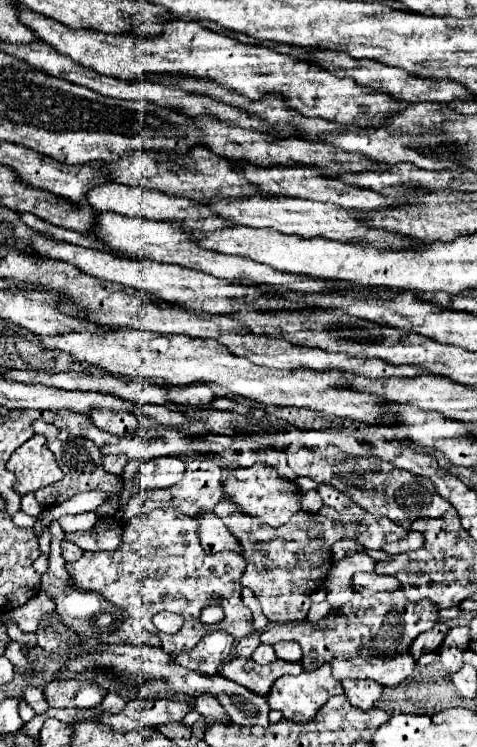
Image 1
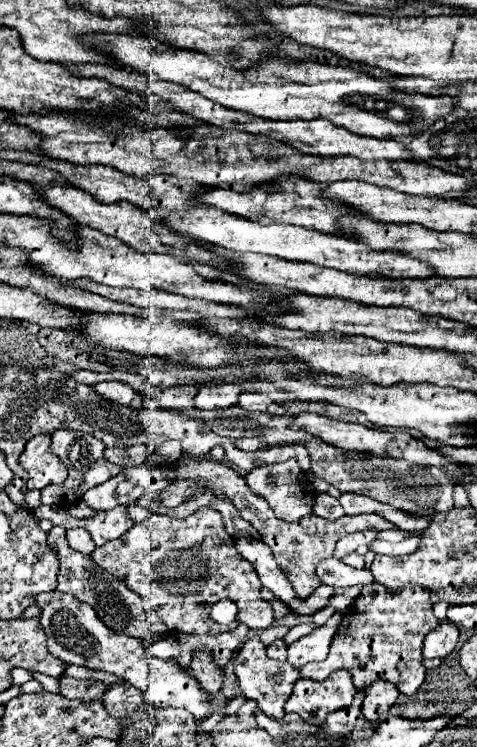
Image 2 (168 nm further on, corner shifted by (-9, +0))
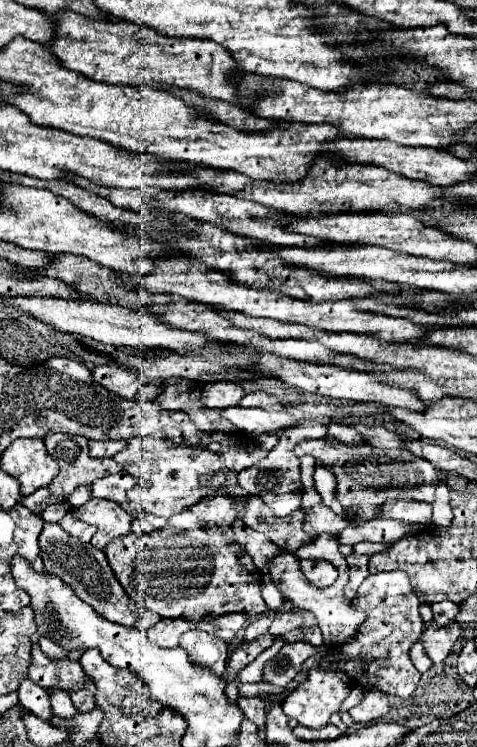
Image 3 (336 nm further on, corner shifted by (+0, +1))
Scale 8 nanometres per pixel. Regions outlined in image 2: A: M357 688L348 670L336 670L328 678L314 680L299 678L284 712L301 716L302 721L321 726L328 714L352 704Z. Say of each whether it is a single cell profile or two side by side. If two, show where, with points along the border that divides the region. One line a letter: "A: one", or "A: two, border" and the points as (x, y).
A: one

